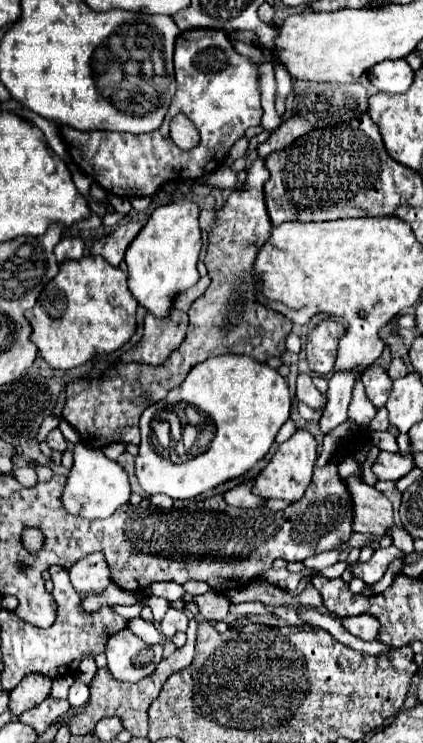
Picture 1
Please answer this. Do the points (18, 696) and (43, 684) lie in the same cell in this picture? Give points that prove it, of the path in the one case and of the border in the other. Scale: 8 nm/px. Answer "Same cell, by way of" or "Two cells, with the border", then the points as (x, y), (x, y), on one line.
Same cell, by way of (31, 692)

